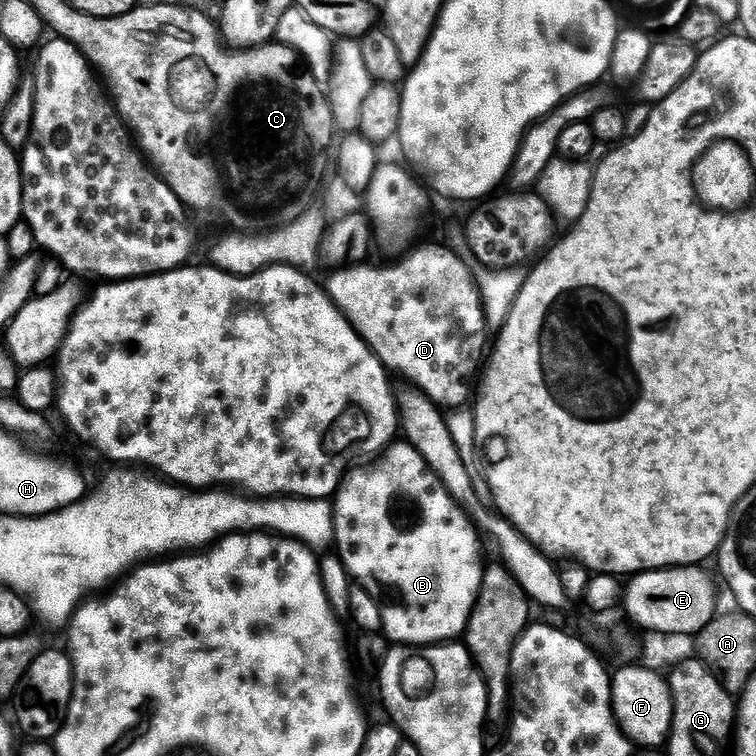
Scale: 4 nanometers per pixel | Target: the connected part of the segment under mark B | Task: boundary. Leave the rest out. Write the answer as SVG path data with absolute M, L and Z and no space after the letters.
M407 442L393 443L384 449L379 458L373 459L363 466L353 467L345 475L340 486L340 491L334 497L334 515L336 518L335 551L338 553L342 563L346 566L346 570L353 581L359 587L368 591L374 599L380 601L380 609L382 610L382 618L384 619L382 631L388 637L389 641L395 642L400 646L431 646L455 641L467 633L468 619L472 613L472 608L476 605L476 599L480 593L486 567L486 560L480 557L480 540L482 541L482 536L476 525L473 524L468 512L448 492L443 481L436 476L434 470L429 466L426 458L412 444Z

